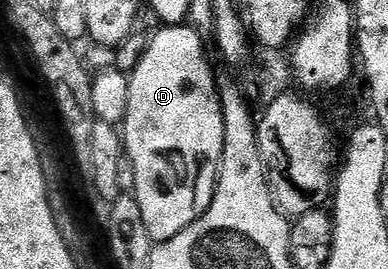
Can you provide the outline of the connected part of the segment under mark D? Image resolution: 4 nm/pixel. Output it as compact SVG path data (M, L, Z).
M185 24L159 30L154 38L149 38L146 53L129 74L128 111L124 122L124 153L136 169L132 196L140 203L144 227L148 227L148 235L156 243L180 235L180 231L208 211L224 151L224 115L218 98L220 81L214 78L214 69L206 58L203 37Z

